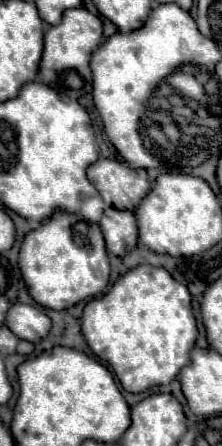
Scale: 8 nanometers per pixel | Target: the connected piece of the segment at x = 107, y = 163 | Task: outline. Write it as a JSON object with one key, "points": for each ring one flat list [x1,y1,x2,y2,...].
{"points":[[97,160,87,168,87,178,95,184,107,206,135,210,149,192,145,170,131,170,117,160]]}

